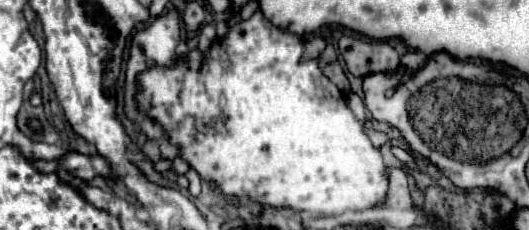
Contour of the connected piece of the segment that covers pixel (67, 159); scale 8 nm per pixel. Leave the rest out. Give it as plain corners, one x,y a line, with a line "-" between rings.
68,151
60,159
52,161
34,161
34,167
42,173
54,173
60,177
62,183
70,183
72,179
90,181
94,175
110,177
110,167
102,157
86,157
78,151

